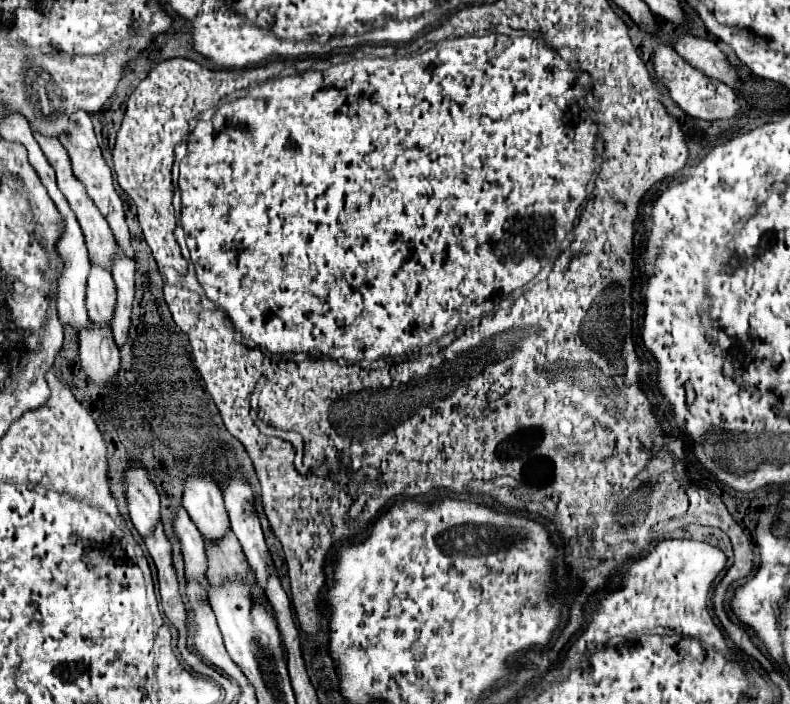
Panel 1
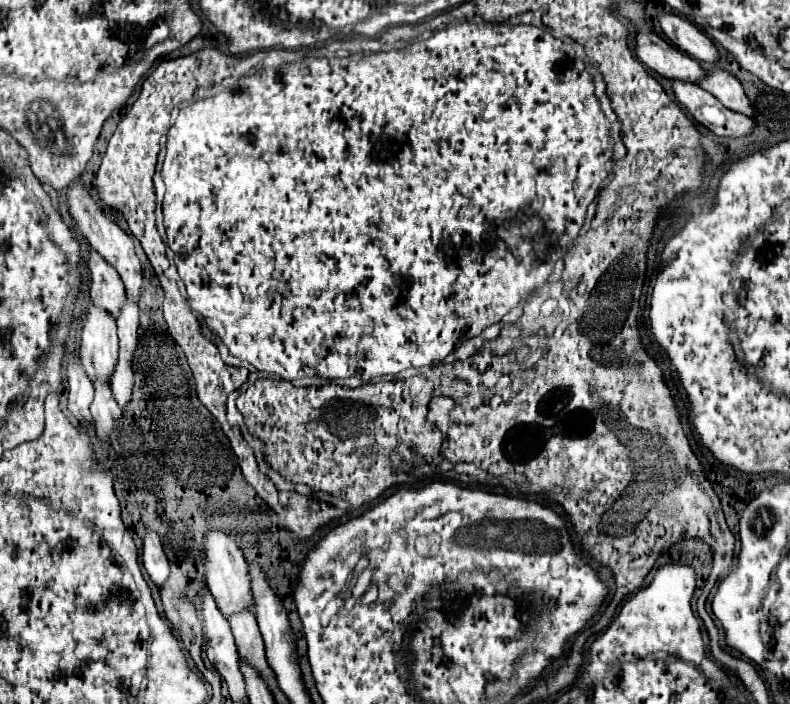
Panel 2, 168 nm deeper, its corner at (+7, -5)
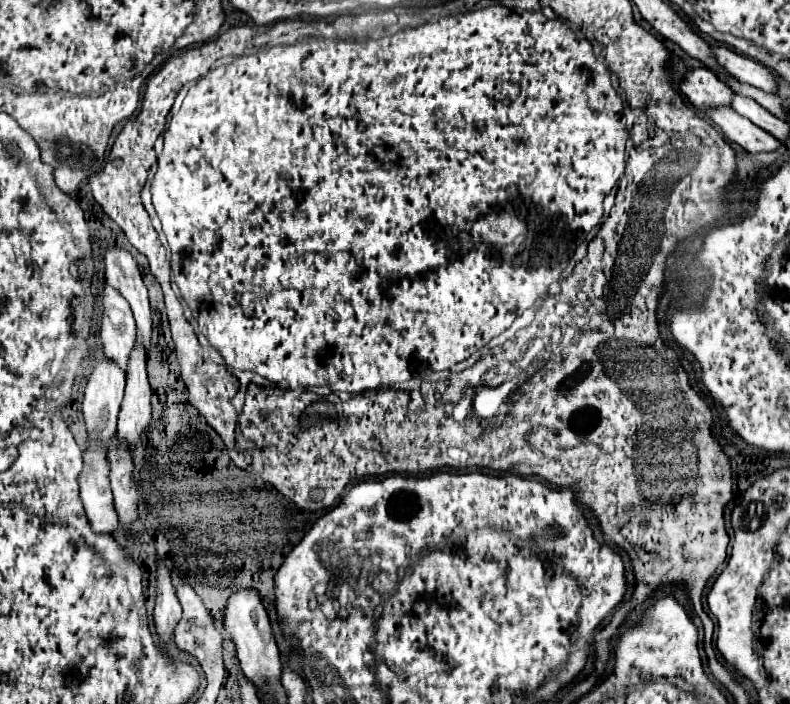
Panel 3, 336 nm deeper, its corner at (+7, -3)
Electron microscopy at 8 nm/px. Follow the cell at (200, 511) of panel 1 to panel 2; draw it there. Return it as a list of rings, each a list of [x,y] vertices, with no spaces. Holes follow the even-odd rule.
[[[210,531],[204,537],[204,575],[210,593],[214,595],[214,601],[218,603],[218,609],[222,611],[224,619],[230,619],[234,613],[240,613],[244,609],[254,609],[254,595],[250,591],[250,573],[246,571],[248,563],[236,545],[236,539],[232,535],[226,535],[222,531]]]

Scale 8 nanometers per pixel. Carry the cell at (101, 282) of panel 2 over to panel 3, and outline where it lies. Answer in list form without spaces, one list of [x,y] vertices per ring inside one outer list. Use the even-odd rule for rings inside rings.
[[[106,283],[102,291],[100,341],[106,357],[116,361],[124,371],[134,339],[136,339],[136,325],[130,305],[112,285]]]

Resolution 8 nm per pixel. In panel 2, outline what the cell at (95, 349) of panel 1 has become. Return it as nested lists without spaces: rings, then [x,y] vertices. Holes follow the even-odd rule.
[[[94,383],[94,389],[96,389],[96,395],[94,395],[94,401],[90,405],[90,411],[94,417],[96,435],[100,441],[110,443],[114,423],[122,417],[122,409],[114,403],[110,387],[106,387],[104,383]]]

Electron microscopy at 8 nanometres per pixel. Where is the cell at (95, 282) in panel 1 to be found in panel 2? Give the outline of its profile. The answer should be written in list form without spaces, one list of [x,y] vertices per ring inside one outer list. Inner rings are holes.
[[[90,305],[80,343],[80,361],[86,377],[110,385],[110,375],[118,363],[118,335],[112,315]]]

